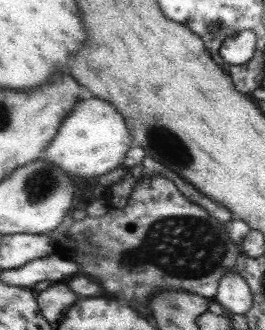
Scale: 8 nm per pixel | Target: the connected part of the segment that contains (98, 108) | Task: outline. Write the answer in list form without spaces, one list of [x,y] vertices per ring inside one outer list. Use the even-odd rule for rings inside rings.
[[[79,99],[65,120],[61,121],[53,141],[41,153],[71,177],[97,177],[120,167],[127,150],[133,145],[130,131],[125,127],[122,115],[105,100]]]

